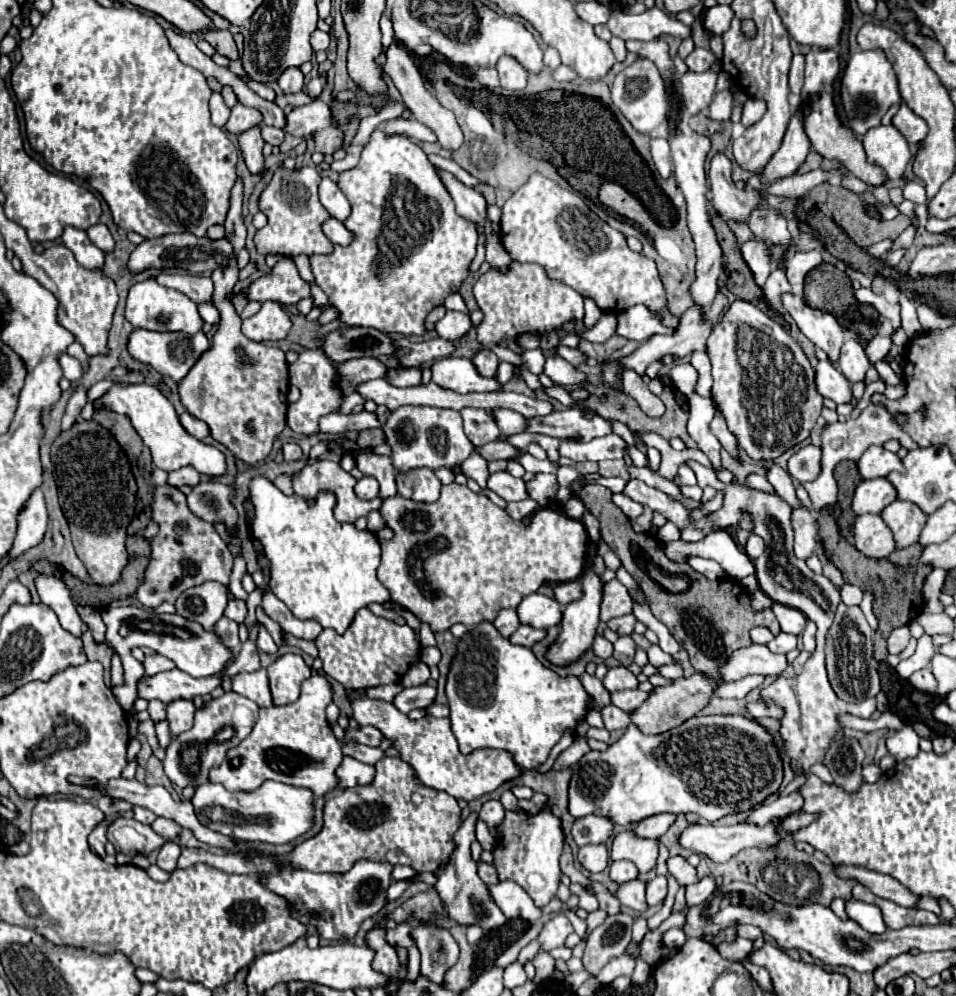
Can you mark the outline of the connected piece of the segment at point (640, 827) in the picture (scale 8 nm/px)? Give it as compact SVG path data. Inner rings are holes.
M656 814L650 818L644 818L636 824L636 834L640 838L660 838L668 832L668 828L676 822L676 814Z

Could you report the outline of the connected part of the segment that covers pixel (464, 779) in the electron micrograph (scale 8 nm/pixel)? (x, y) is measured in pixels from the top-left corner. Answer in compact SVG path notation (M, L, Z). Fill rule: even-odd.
M346 690L346 694L352 696L352 716L356 722L360 726L374 726L382 730L382 734L394 742L394 748L400 752L402 760L416 770L420 782L428 788L442 790L458 800L462 798L470 802L520 774L520 766L504 750L476 750L468 756L460 754L458 742L450 728L450 718L434 718L426 714L420 720L408 720L408 716L396 710L396 706L390 702L368 698L366 692Z

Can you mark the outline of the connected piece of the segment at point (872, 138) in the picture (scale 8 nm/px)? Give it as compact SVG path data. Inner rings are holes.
M876 126L862 136L862 146L868 162L880 166L888 184L902 178L906 164L912 158L910 144L894 126Z

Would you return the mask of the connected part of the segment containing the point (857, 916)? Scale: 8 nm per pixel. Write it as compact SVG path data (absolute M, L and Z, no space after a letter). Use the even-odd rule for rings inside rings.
M846 900L846 914L854 922L858 922L864 930L868 930L870 934L884 934L886 932L882 912L874 904L866 904L866 902L858 902L858 900Z

